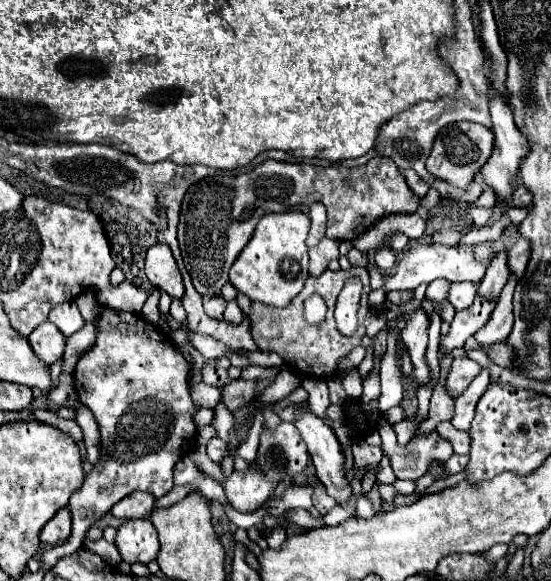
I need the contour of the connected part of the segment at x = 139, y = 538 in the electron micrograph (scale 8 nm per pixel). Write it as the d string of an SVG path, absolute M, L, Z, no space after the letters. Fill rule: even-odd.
M148 518L126 520L118 528L116 548L122 560L126 560L128 564L134 564L134 562L148 564L156 560L160 544L158 544L158 534L154 524Z

